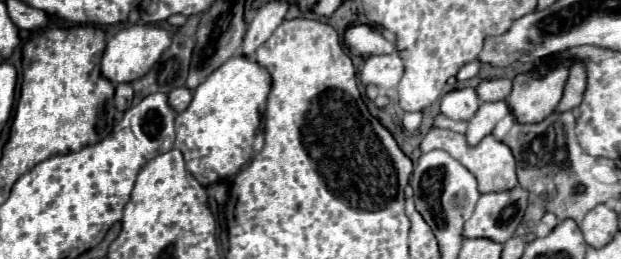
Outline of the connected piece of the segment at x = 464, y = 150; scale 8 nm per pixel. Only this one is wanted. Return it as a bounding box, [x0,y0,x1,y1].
[420,127,518,193]

